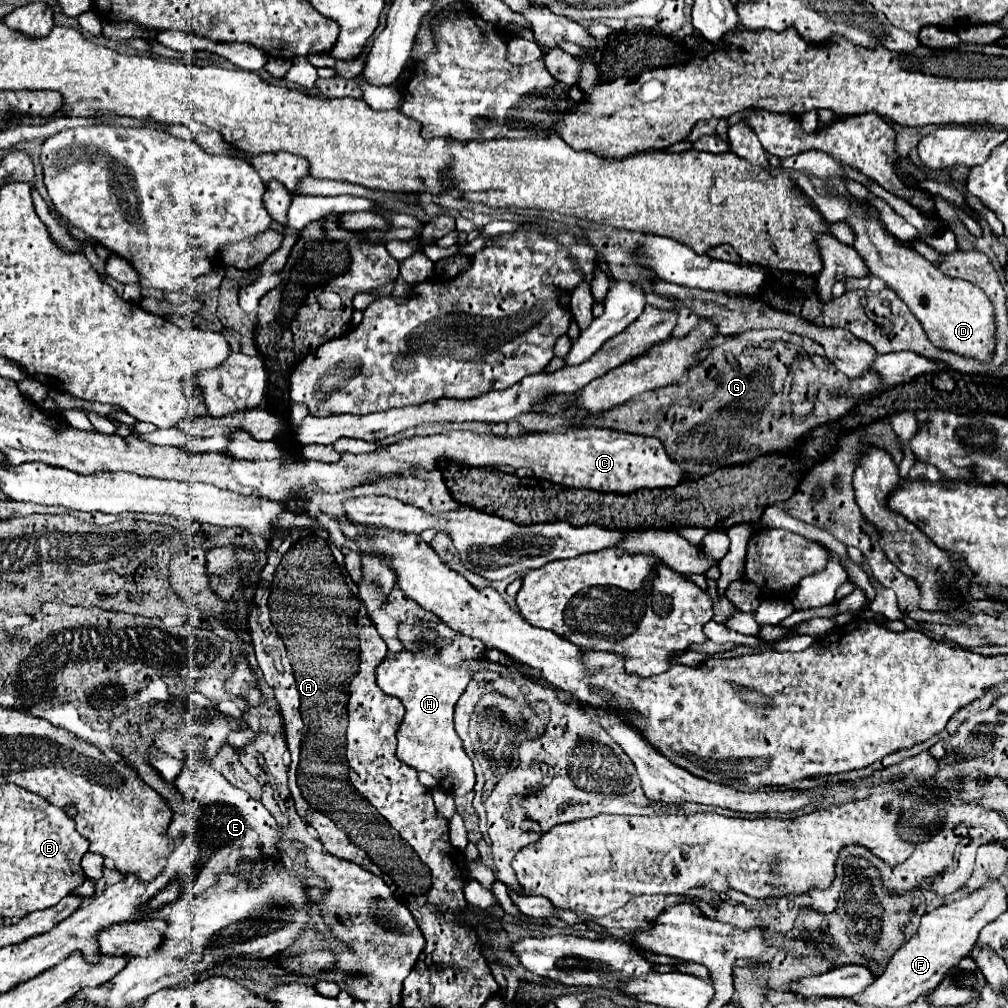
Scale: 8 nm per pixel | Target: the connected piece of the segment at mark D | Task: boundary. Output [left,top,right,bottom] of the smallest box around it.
[847,200,997,362]

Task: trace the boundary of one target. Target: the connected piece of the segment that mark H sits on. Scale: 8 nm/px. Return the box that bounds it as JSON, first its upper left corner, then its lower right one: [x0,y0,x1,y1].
[377,652,549,796]

